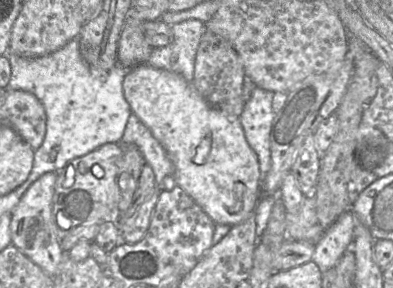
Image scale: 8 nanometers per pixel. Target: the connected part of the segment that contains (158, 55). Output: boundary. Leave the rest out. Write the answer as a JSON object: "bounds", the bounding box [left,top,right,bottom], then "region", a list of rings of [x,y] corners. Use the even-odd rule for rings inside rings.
{"bounds":[147,19,206,83],"region":[[[189,19],[171,25],[174,40],[167,46],[154,48],[147,64],[180,74],[193,83],[197,50],[206,24]]]}

